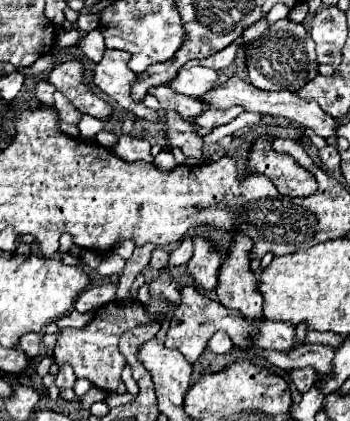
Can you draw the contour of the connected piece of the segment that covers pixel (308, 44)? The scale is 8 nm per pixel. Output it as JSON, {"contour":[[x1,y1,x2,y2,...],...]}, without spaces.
{"contour":[[265,20,255,22,245,30,243,34,245,52,247,52,247,70,249,80,253,86,261,90,281,90,287,88,291,92,297,92,297,82,307,82,317,76,317,60,315,60,315,42,303,28,303,24,295,24,289,20,279,20,273,26,269,26]]}

